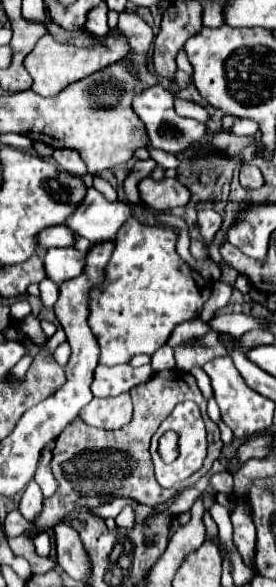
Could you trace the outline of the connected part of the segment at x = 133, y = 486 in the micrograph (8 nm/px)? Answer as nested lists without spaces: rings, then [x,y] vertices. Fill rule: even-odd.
[[[177,368],[157,372],[149,382],[131,388],[131,398],[135,402],[133,418],[121,430],[93,428],[93,426],[87,426],[83,420],[77,418],[55,440],[51,468],[53,468],[53,476],[59,482],[59,490],[57,490],[55,496],[51,496],[43,502],[43,512],[41,512],[39,520],[35,522],[37,526],[41,526],[41,528],[55,526],[67,514],[71,514],[73,510],[77,510],[81,506],[87,506],[91,502],[91,492],[103,492],[101,484],[109,486],[109,490],[107,490],[109,500],[123,496],[123,498],[137,500],[139,504],[159,506],[159,504],[171,500],[175,496],[175,492],[181,492],[183,488],[193,486],[201,476],[205,476],[207,464],[213,462],[215,458],[219,458],[221,448],[223,448],[223,442],[219,438],[219,428],[207,416],[207,400],[203,398],[193,374],[181,372]],[[183,400],[193,400],[201,408],[201,416],[203,416],[203,422],[207,426],[207,440],[209,440],[207,464],[199,472],[189,476],[185,482],[181,482],[179,486],[175,486],[171,490],[163,490],[157,484],[155,474],[153,474],[149,442],[151,442],[151,436],[157,432],[159,424],[165,420],[165,416],[169,416],[169,412],[177,406],[177,402],[183,402]],[[97,484],[99,484],[99,488],[91,488],[91,486],[97,486]]]

